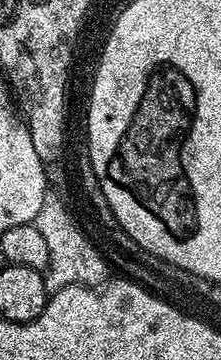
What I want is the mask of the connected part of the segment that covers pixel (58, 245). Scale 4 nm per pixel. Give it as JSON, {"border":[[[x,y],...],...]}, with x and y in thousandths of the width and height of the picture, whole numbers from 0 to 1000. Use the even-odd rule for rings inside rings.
{"border":[[[222,533],[204,544],[204,556],[186,567],[186,589],[167,589],[149,622],[167,633],[167,644],[186,644],[186,658],[222,686],[222,733],[204,753],[204,800],[217,811],[244,811],[299,794],[425,794],[443,800],[489,781],[484,728],[466,719],[471,697],[425,672],[376,664],[371,650],[357,650],[344,636],[326,583],[285,581],[244,533]]]}

